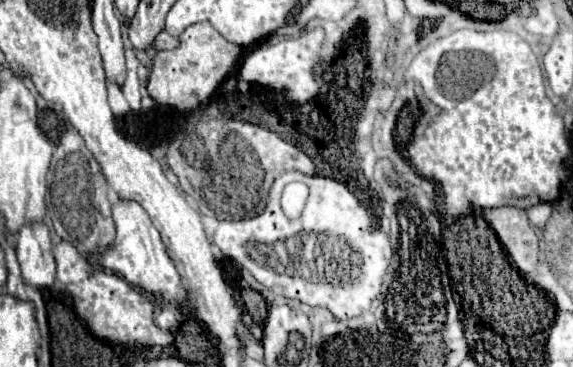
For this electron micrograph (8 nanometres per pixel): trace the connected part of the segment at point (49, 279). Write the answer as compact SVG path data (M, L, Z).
M31 222L25 224L17 232L17 258L21 264L21 272L27 284L37 286L37 288L51 288L55 282L55 258L51 254L51 234L49 228L43 222Z

